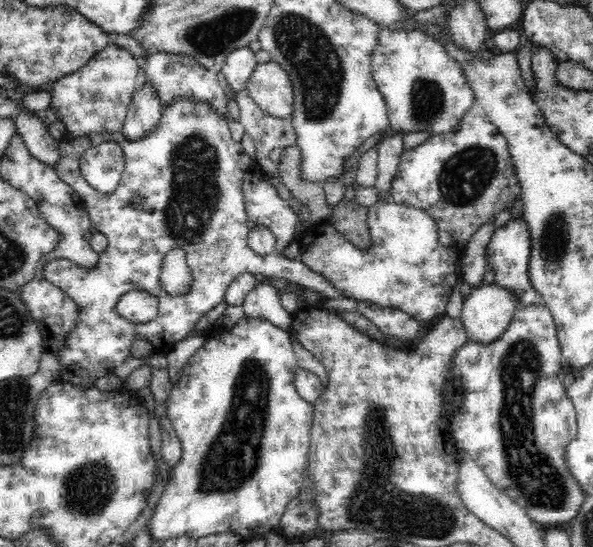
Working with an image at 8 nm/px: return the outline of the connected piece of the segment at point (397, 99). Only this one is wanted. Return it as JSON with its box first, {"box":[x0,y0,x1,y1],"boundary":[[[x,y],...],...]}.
{"box":[371,29,474,134],"boundary":[[[381,29],[371,61],[374,82],[377,84],[378,91],[384,95],[388,107],[387,132],[391,134],[418,131],[428,131],[434,134],[453,131],[459,125],[464,113],[472,108],[474,93],[462,67],[443,50],[443,46],[437,39],[427,36],[422,30],[394,32],[390,29]]]}

